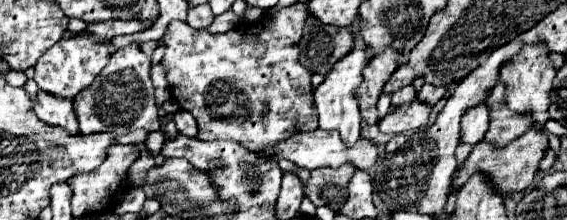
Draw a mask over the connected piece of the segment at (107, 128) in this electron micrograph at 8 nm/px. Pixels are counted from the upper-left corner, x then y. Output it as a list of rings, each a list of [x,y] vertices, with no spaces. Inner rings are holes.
[[[135,43],[111,55],[107,67],[95,81],[73,99],[73,109],[81,133],[111,133],[115,129],[145,129],[159,131],[159,109],[155,103],[155,89],[149,79],[151,57],[139,51]],[[137,99],[141,103],[137,103]]]

